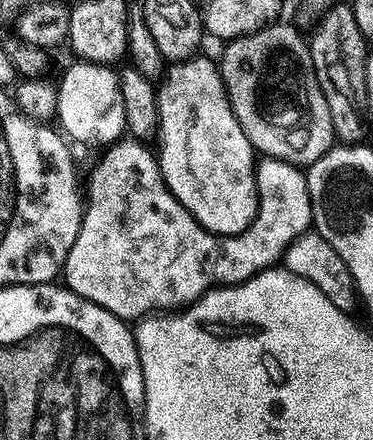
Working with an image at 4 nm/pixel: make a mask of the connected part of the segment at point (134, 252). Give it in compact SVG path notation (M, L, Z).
M118 140L105 150L101 163L93 170L79 236L75 236L63 267L64 283L74 294L99 304L116 318L141 320L158 312L177 312L192 306L210 288L235 288L284 259L285 249L294 240L290 234L277 234L277 246L241 246L241 242L233 242L233 234L212 234L203 229L169 191L158 159L147 147L144 141Z

